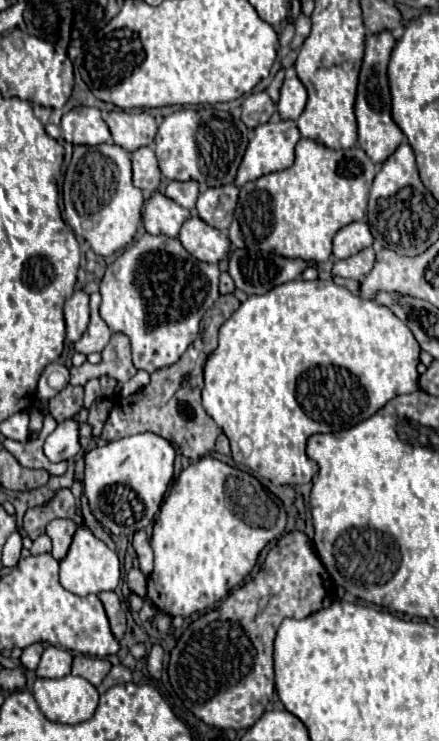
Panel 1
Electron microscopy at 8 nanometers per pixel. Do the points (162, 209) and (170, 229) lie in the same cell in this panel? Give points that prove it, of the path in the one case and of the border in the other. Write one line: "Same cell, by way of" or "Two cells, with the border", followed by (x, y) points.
Same cell, by way of (163, 219)

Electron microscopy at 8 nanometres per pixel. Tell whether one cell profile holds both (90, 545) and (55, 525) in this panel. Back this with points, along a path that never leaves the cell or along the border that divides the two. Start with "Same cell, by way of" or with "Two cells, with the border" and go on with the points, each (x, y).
Two cells, with the border (59, 561), (62, 561), (66, 554), (68, 554), (77, 527)

